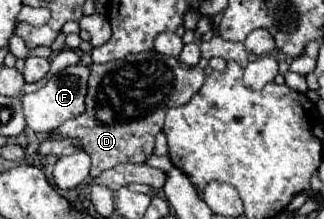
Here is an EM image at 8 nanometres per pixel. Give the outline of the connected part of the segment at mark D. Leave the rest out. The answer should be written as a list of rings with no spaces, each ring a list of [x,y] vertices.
[[[155,50],[149,52],[139,52],[139,54],[129,54],[121,60],[105,62],[105,64],[89,64],[91,68],[91,78],[89,78],[89,88],[87,88],[87,98],[85,98],[85,112],[73,120],[63,122],[59,130],[53,130],[53,138],[77,138],[81,140],[83,150],[91,156],[93,166],[91,166],[91,176],[99,176],[103,170],[109,170],[121,162],[133,162],[133,164],[143,164],[151,154],[153,154],[153,144],[155,144],[155,134],[163,128],[163,120],[169,108],[183,106],[191,100],[191,96],[203,86],[205,82],[205,72],[199,66],[187,66],[181,64],[177,58],[163,56]]]

